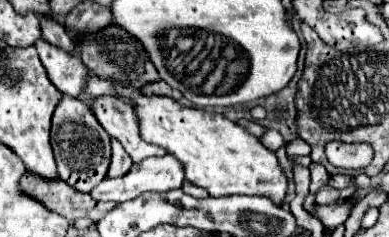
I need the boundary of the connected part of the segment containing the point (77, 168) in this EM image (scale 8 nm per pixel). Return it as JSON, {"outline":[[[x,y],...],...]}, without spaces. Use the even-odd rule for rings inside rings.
{"outline":[[[65,96],[55,108],[51,126],[51,146],[59,176],[73,188],[89,192],[93,186],[97,186],[99,180],[105,178],[111,162],[111,138],[91,114],[91,108],[81,100]]]}

